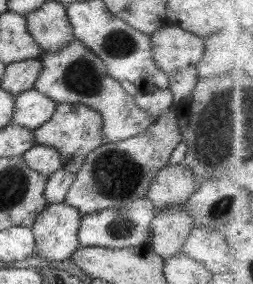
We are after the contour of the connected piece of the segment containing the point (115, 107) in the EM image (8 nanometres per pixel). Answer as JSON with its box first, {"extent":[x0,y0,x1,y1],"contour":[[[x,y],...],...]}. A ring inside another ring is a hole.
{"extent":[33,41,156,142],"contour":[[[71,41],[63,50],[43,51],[39,61],[42,67],[33,89],[56,104],[78,103],[95,110],[101,116],[105,142],[117,142],[139,135],[156,120],[135,105],[133,96],[127,94],[119,82],[106,73],[103,61],[79,41]]]}

